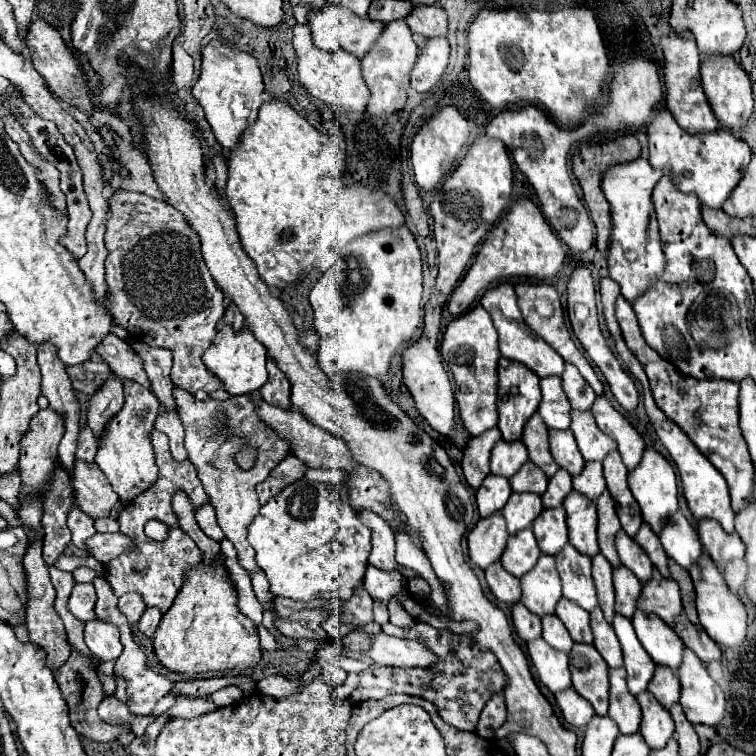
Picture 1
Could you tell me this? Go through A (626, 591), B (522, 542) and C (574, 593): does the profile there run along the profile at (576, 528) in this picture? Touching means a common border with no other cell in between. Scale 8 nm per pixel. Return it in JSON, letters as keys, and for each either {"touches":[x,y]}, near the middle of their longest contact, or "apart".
{"A":"apart","B":"apart","C":{"touches":[579,551]}}

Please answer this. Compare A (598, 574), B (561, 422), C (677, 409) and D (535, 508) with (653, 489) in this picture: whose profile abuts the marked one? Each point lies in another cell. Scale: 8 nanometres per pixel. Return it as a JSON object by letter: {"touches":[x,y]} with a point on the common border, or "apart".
{"A":"apart","B":"apart","C":"apart","D":"apart"}

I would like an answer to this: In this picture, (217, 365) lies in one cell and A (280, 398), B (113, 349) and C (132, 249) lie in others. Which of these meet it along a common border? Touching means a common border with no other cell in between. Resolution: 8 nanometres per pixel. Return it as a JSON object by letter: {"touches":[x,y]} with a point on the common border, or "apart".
{"A":{"touches":[267,375]},"B":"apart","C":{"touches":[203,360]}}

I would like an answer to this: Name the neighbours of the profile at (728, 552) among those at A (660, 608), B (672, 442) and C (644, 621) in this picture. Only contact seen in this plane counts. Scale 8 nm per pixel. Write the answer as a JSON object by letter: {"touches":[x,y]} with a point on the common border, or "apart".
{"A":"apart","B":{"touches":[717,522]},"C":"apart"}

